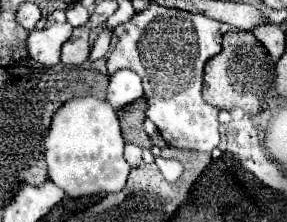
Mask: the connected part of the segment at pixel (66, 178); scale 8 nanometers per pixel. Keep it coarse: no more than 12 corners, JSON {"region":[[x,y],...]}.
{"region":[[68,100],[46,140],[70,198],[120,192],[130,174],[116,112]]}

